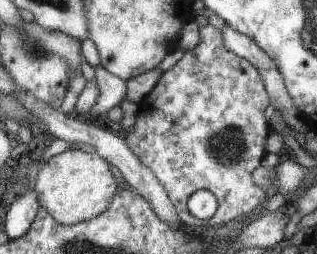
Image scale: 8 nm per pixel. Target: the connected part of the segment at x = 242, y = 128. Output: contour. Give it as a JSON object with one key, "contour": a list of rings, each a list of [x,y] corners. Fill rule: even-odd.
{"contour":[[[200,26],[200,43],[185,52],[180,61],[163,72],[160,80],[140,103],[139,113],[134,126],[127,133],[125,142],[138,156],[144,166],[154,172],[158,182],[164,186],[170,202],[174,206],[179,220],[192,226],[223,226],[236,216],[250,215],[250,210],[262,206],[266,192],[252,182],[252,170],[261,166],[266,156],[264,144],[268,138],[268,122],[264,110],[270,104],[270,93],[266,94],[267,82],[248,60],[236,56],[223,42],[223,33],[214,26]],[[246,154],[254,156],[254,162],[244,160]],[[206,189],[218,199],[218,209],[210,220],[199,220],[190,214],[188,199],[198,190]]]}

